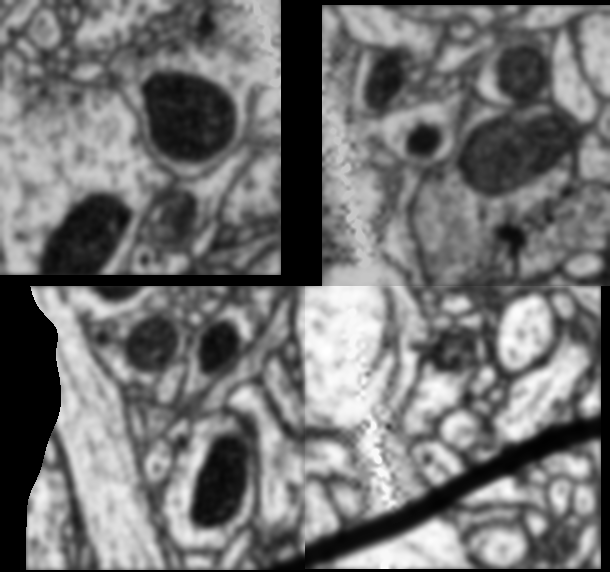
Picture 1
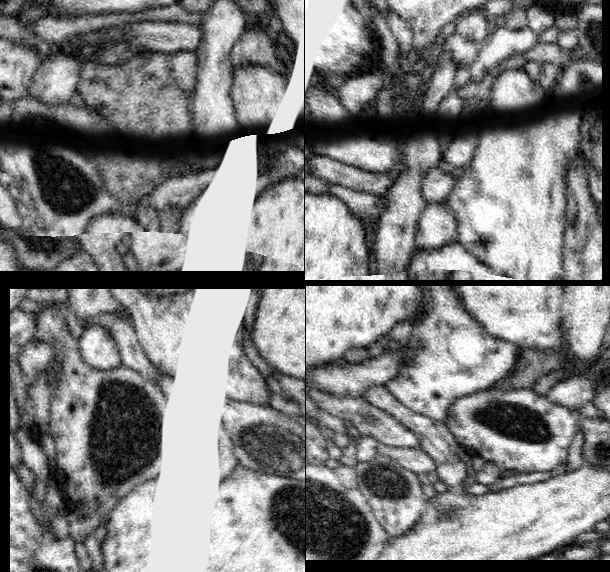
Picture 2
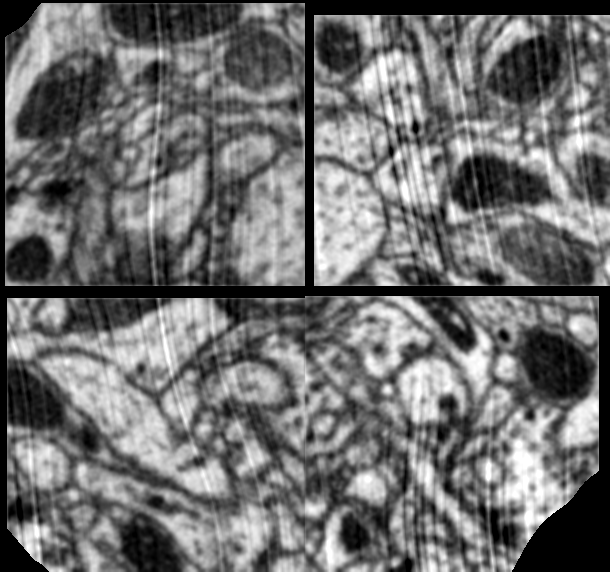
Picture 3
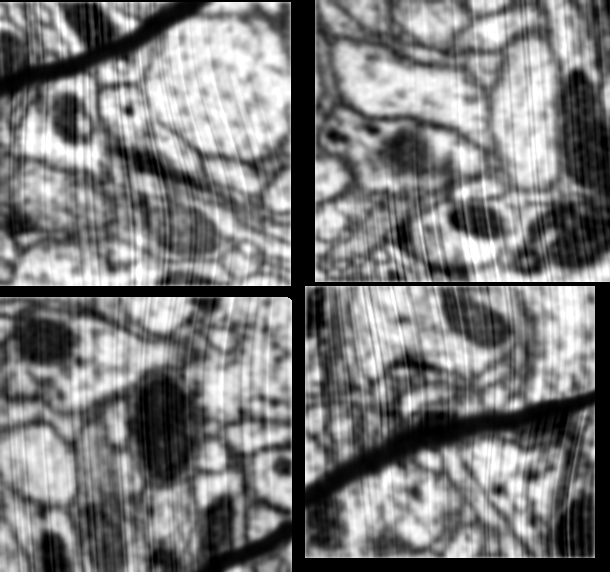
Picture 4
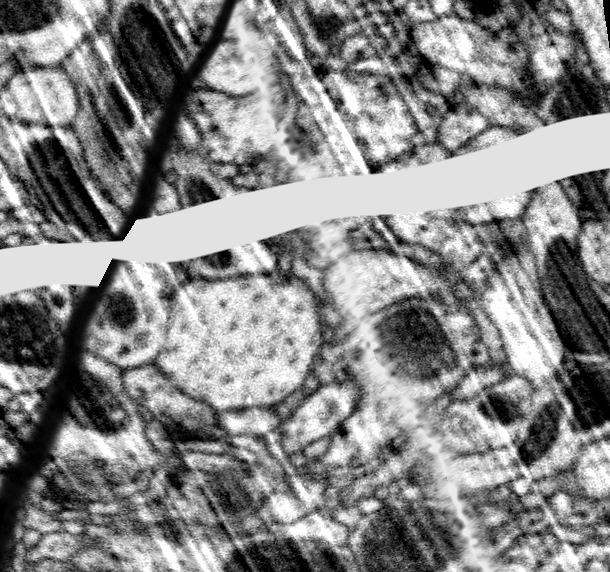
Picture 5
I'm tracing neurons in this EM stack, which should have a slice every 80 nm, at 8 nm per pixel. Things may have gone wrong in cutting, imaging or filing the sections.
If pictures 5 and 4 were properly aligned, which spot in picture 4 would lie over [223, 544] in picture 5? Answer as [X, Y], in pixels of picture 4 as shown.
[164, 274]

